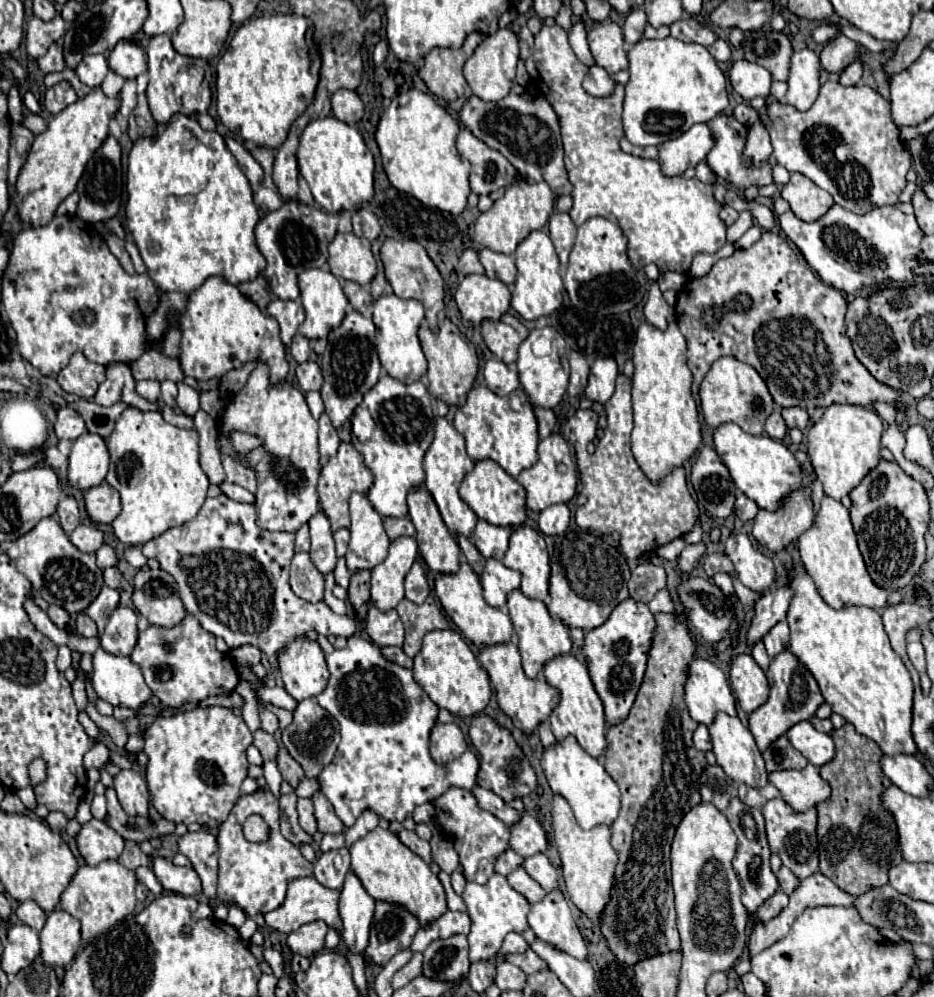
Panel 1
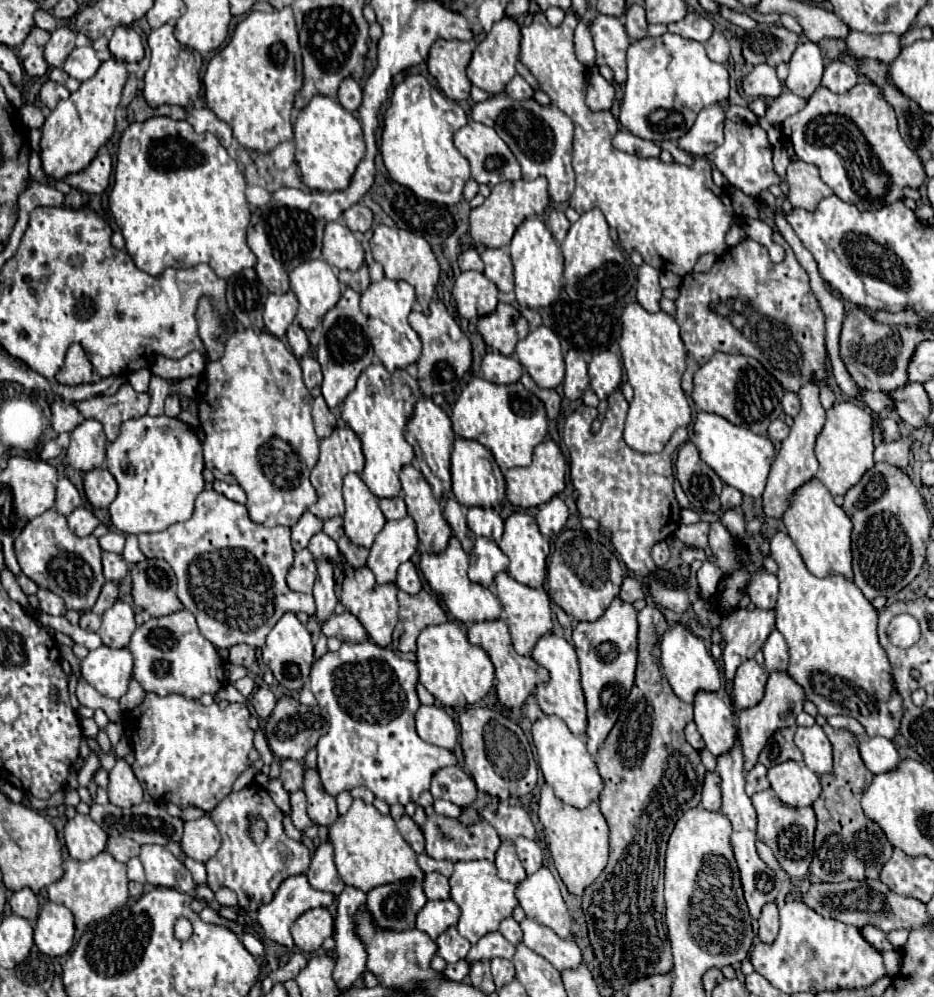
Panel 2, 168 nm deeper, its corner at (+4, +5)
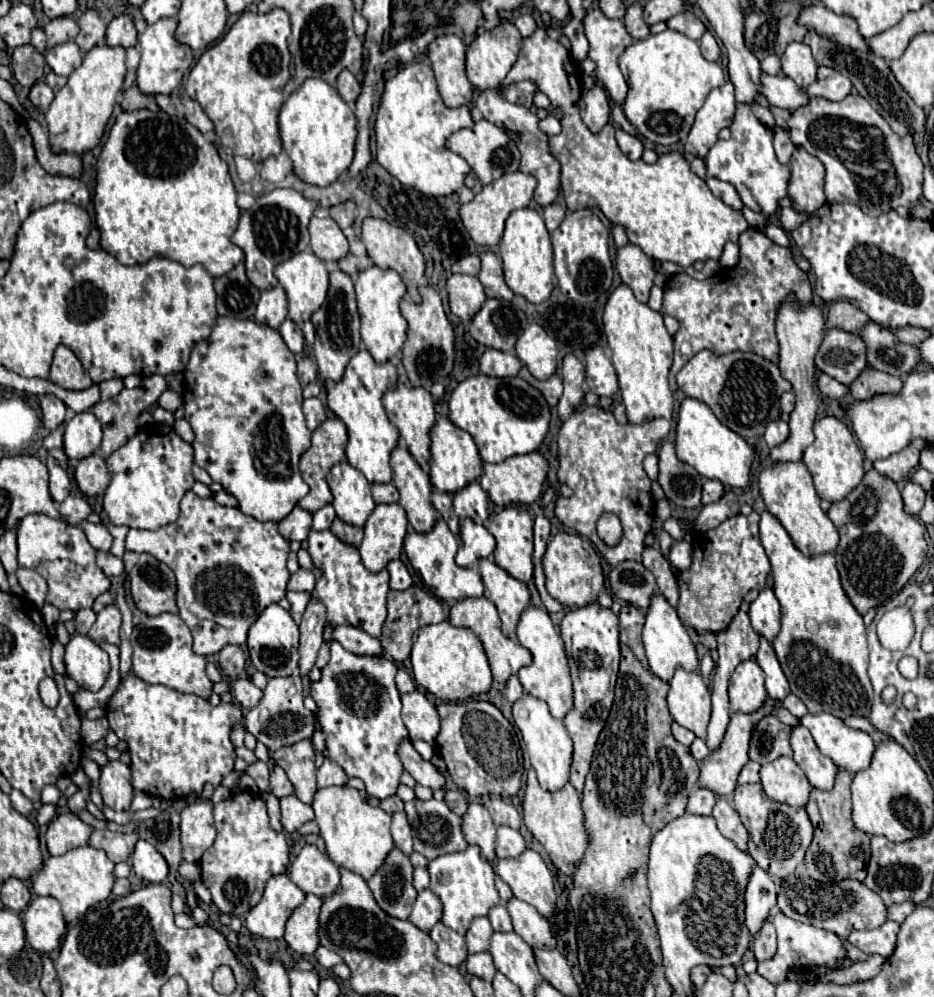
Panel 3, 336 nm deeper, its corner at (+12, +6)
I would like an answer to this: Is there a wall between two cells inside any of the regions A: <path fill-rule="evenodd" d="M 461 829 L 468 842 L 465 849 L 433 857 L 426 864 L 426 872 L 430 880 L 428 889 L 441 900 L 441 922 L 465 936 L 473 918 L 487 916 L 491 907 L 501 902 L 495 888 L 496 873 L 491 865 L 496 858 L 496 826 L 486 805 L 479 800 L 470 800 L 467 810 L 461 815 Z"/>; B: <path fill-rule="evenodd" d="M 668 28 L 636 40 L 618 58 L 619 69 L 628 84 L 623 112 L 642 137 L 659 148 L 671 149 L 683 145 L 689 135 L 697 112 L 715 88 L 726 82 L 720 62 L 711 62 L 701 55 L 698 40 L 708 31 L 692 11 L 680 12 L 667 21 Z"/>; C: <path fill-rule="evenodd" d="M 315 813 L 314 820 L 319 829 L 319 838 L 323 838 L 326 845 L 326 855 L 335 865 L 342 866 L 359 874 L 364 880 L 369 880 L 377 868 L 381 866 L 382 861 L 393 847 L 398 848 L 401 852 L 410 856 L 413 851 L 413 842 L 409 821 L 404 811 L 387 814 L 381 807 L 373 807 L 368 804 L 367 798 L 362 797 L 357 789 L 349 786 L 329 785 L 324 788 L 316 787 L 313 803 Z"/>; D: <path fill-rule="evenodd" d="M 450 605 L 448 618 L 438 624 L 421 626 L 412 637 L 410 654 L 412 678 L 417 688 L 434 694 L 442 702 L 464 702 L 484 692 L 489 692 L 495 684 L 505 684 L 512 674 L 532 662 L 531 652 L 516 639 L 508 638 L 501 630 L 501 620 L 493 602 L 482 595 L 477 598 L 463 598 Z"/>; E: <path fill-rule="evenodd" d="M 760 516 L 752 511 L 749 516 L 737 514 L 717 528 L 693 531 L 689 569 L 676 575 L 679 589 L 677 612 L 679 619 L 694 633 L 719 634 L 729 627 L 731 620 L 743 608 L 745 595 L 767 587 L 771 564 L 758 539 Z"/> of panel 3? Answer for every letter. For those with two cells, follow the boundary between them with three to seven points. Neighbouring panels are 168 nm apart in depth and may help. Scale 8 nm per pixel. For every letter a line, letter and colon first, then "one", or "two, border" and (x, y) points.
A: two, border (468, 844), (476, 844), (480, 848), (481, 854), (490, 863)
B: two, border (668, 28), (676, 29), (697, 41)
C: two, border (392, 815), (389, 830), (395, 846)
D: two, border (447, 619), (454, 625), (468, 627), (480, 641), (495, 683)
E: one

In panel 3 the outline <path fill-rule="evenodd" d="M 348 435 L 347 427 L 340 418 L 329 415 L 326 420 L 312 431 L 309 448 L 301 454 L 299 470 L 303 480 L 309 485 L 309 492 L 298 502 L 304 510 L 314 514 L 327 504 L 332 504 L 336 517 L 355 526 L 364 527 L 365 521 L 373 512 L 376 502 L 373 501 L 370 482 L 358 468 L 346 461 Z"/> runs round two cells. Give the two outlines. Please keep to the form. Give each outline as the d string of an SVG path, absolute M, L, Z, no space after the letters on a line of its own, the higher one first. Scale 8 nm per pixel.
M329 415L316 430L312 431L311 444L301 454L299 464L300 474L306 484L309 485L309 492L298 502L298 506L307 510L311 515L320 510L320 508L323 508L323 506L333 503L333 495L331 489L329 489L326 477L334 464L346 461L345 449L347 442L348 435L345 423L333 415Z
M341 461L332 466L326 479L333 495L336 517L347 524L364 527L376 505L365 475L349 461Z

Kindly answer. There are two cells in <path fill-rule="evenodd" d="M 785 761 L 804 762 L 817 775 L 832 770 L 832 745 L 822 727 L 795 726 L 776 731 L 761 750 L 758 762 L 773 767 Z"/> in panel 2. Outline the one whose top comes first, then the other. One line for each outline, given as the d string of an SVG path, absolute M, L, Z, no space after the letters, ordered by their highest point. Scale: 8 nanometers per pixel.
M795 726L794 743L803 755L805 765L817 775L830 773L832 770L832 745L822 727Z
M787 727L776 731L761 750L758 762L768 768L785 761L804 762L801 750L794 743L794 730L795 728Z

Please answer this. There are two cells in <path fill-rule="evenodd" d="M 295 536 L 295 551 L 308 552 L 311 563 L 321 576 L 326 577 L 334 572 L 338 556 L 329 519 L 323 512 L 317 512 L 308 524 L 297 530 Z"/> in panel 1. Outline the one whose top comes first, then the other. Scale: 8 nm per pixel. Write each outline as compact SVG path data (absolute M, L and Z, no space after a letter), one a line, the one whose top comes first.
M317 512L309 519L310 528L310 560L321 576L326 577L334 572L338 556L334 544L329 519L323 512Z
M308 524L301 526L295 533L296 540L294 549L296 552L308 552L310 550L310 528Z

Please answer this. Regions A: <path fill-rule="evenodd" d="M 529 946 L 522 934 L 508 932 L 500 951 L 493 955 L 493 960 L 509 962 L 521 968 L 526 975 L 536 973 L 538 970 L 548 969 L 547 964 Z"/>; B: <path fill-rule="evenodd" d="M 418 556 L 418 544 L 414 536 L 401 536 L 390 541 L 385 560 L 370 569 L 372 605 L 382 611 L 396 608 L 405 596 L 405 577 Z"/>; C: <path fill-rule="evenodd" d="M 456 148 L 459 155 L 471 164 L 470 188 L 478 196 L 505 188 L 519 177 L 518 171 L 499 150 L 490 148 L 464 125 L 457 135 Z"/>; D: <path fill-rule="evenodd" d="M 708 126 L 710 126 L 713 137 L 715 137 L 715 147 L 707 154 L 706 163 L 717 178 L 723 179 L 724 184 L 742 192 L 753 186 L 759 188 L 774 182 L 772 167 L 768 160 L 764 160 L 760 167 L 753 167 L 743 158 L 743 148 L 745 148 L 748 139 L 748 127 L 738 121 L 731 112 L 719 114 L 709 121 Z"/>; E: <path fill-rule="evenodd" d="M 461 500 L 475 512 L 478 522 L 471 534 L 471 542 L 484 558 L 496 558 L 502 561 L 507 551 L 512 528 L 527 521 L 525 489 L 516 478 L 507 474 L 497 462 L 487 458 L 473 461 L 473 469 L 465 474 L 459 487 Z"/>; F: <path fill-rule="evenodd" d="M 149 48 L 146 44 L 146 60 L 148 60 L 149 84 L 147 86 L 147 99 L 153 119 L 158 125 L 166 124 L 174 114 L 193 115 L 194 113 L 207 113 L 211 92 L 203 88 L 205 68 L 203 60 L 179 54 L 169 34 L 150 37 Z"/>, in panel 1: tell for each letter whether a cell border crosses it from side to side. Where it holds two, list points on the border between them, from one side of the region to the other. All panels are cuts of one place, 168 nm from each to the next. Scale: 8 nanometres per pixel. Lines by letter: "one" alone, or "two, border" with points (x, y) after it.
A: two, border (529, 948), (523, 952), (516, 953), (499, 951)
B: one
C: one
D: one
E: two, border (478, 519), (484, 518), (490, 523), (511, 528)
F: one

